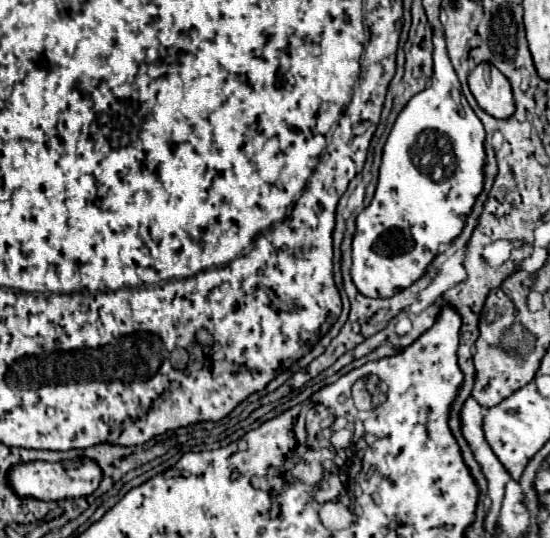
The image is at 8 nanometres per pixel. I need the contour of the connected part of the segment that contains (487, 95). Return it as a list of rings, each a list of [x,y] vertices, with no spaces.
[[[483,61],[469,73],[469,89],[479,107],[497,119],[505,119],[515,111],[511,85],[495,65]]]

